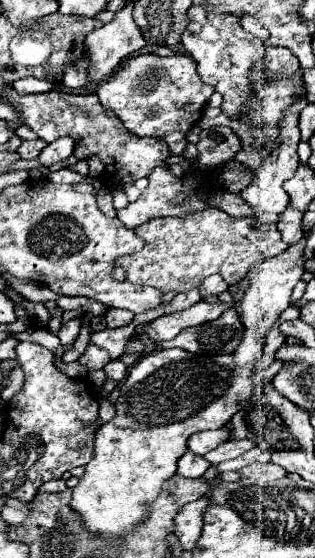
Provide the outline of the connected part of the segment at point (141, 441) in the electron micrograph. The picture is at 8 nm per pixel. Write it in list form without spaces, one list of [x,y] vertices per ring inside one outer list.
[[[159,349],[159,351],[149,353],[149,355],[145,355],[143,359],[139,359],[139,361],[129,369],[129,375],[125,377],[125,381],[119,385],[119,391],[121,391],[121,393],[119,393],[119,399],[117,399],[117,403],[115,403],[117,415],[115,415],[109,423],[103,423],[103,425],[97,429],[97,435],[95,435],[95,455],[93,455],[93,459],[87,463],[85,475],[81,477],[79,485],[73,489],[71,507],[83,517],[85,527],[87,527],[89,531],[99,533],[99,535],[105,535],[105,537],[113,537],[113,539],[115,539],[115,537],[127,535],[135,525],[139,525],[139,523],[147,517],[147,507],[145,507],[145,505],[151,503],[153,499],[157,499],[157,495],[161,493],[163,483],[175,475],[175,471],[177,471],[177,461],[179,461],[179,457],[187,451],[187,449],[185,449],[187,439],[189,439],[193,433],[197,433],[197,431],[221,429],[221,427],[225,427],[225,425],[231,421],[231,417],[241,409],[241,403],[245,403],[245,401],[249,401],[253,395],[257,395],[259,389],[265,387],[265,385],[269,385],[269,383],[273,381],[273,377],[281,371],[281,367],[283,367],[283,365],[289,365],[289,363],[275,357],[275,361],[271,363],[269,369],[257,371],[257,365],[259,365],[259,359],[257,359],[257,363],[251,363],[249,367],[237,367],[237,365],[235,365],[235,359],[233,359],[233,353],[229,353],[229,355],[193,355],[193,353],[187,353],[187,351],[183,351],[183,349]]]

